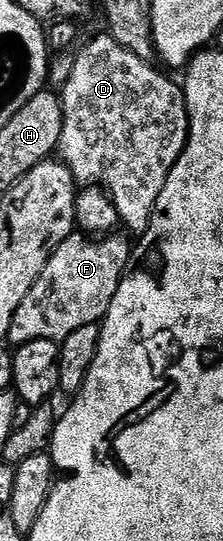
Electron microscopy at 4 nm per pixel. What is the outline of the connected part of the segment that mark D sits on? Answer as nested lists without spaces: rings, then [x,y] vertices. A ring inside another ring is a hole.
[[[103,34],[103,36],[99,36],[96,38],[95,41],[92,42],[91,45],[88,46],[88,48],[80,47],[78,49],[79,57],[76,58],[75,64],[74,60],[73,63],[70,65],[69,71],[67,73],[67,80],[64,82],[63,85],[61,85],[61,99],[63,102],[63,129],[61,130],[61,138],[59,139],[59,147],[57,149],[58,155],[62,157],[62,159],[65,161],[68,168],[72,169],[78,177],[80,181],[83,182],[91,182],[94,180],[91,180],[94,178],[94,176],[99,176],[102,174],[102,172],[107,172],[110,170],[110,168],[124,168],[125,171],[127,171],[127,212],[125,208],[125,220],[127,223],[127,220],[129,223],[132,224],[133,227],[136,228],[136,230],[142,229],[144,227],[145,221],[150,217],[151,215],[151,209],[154,208],[155,203],[157,202],[157,198],[161,198],[161,190],[165,186],[165,182],[169,178],[169,174],[173,170],[173,166],[176,162],[179,160],[179,155],[182,154],[182,152],[185,150],[185,146],[187,145],[187,125],[189,123],[187,118],[187,99],[183,97],[183,89],[180,87],[178,83],[174,84],[173,81],[170,80],[167,76],[162,76],[161,73],[158,72],[157,69],[154,68],[154,63],[142,60],[140,56],[137,54],[133,54],[129,50],[125,50],[125,46],[121,46],[115,39],[112,38],[109,34]]]

